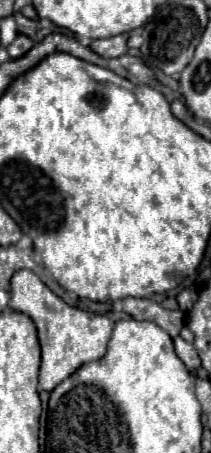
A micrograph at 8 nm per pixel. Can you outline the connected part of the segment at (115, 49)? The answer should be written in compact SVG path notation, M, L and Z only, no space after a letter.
M118 34L118 36L112 36L112 38L102 38L102 40L92 40L90 48L98 54L98 56L104 56L104 58L116 58L116 56L122 56L126 54L126 34Z

